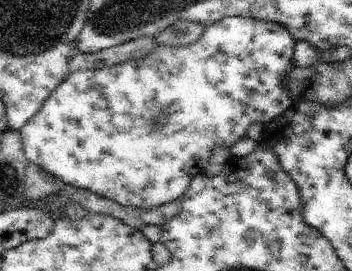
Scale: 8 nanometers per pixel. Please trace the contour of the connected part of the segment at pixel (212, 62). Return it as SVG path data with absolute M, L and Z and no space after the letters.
M229 16L220 22L207 26L202 38L192 46L186 48L158 47L150 52L145 59L133 60L124 64L117 64L112 68L100 70L81 70L69 73L66 80L46 99L34 118L24 125L18 132L22 141L24 156L28 162L34 163L48 174L54 175L58 180L72 185L77 189L84 189L101 197L117 202L120 206L137 208L149 211L174 201L181 200L188 191L190 181L198 173L205 173L210 162L212 149L221 144L227 147L234 146L245 134L251 124L257 122L268 126L275 118L280 117L284 111L296 100L291 99L283 81L289 78L289 71L295 65L293 54L296 41L282 25L265 20L254 20L248 17Z

